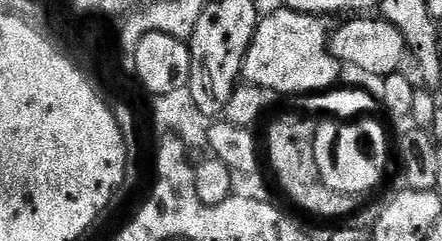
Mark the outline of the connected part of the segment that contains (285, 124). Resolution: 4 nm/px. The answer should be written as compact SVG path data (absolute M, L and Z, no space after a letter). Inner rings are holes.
M300 113L285 114L269 126L269 166L281 185L281 190L301 210L314 214L321 220L345 220L357 210L358 195L335 192L323 184L319 168L315 164L315 132L318 123L312 117ZM301 117L301 118L300 118ZM313 121L313 122L312 122ZM337 218L337 219L329 219Z

